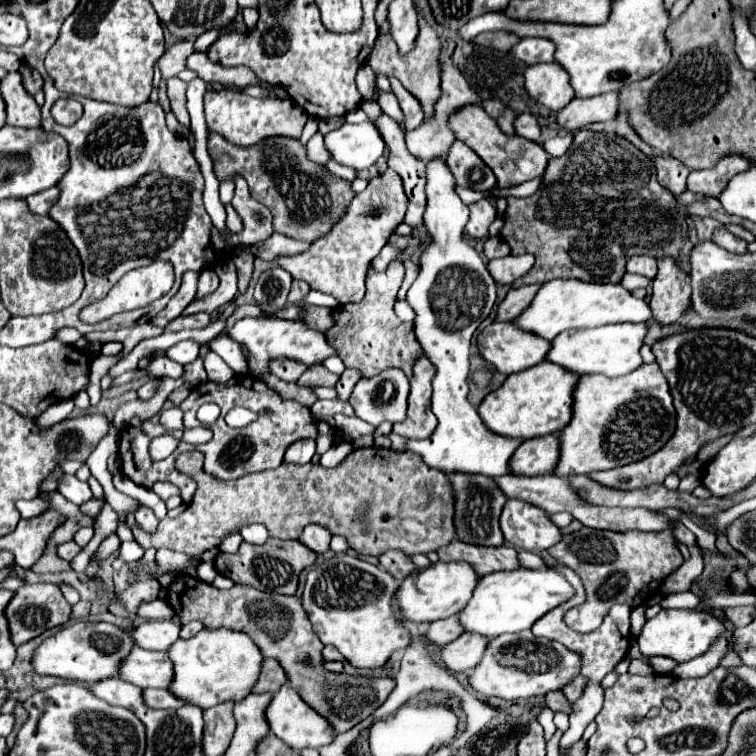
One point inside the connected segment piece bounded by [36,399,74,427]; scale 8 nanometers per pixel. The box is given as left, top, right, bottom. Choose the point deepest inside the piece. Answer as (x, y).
(60, 411)

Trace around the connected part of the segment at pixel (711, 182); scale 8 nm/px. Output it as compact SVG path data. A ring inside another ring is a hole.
M726 155L720 161L716 161L710 169L698 169L688 175L688 189L696 191L700 195L718 197L720 191L728 185L728 181L742 173L750 163L744 159L744 155Z

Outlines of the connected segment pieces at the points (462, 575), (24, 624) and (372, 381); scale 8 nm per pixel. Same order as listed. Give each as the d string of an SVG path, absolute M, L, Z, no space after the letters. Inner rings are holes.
M438 561L436 565L430 565L422 571L414 571L412 575L408 575L404 583L400 585L396 597L404 613L404 619L412 619L418 623L438 621L438 619L446 619L450 615L460 613L468 605L468 599L472 597L472 591L476 589L478 581L480 581L480 575L476 575L470 563Z
M26 583L24 587L20 587L14 593L12 601L6 607L6 617L8 617L8 623L10 623L12 643L22 645L22 643L42 635L44 631L48 631L52 627L64 625L70 619L70 613L72 613L72 605L64 599L60 587L50 585L50 583L36 583L36 585Z
M392 367L374 377L362 377L350 395L350 405L354 407L356 417L374 427L382 421L398 423L406 419L408 393L408 377Z

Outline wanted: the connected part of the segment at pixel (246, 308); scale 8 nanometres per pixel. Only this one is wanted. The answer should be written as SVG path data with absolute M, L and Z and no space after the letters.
M240 305L230 317L228 317L228 327L232 327L238 319L242 319L242 317L254 317L254 315L260 315L262 311L258 309L258 305Z

